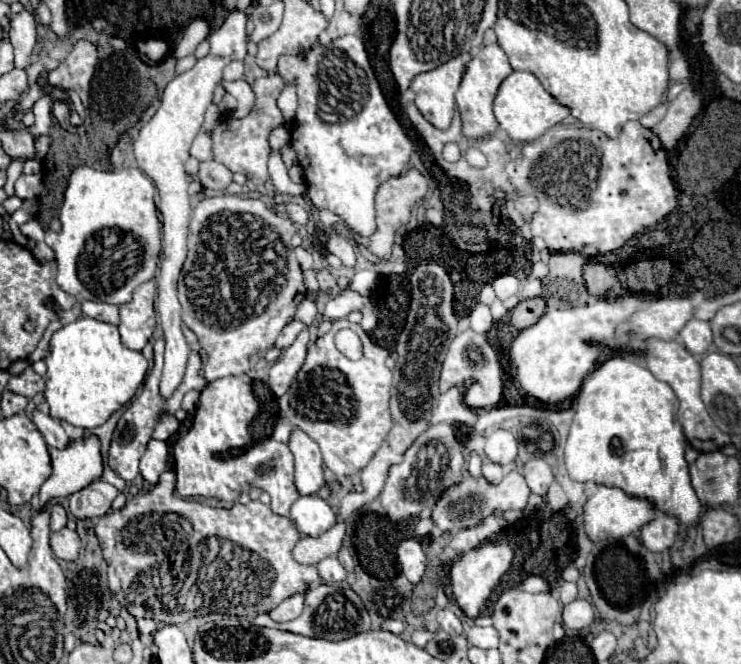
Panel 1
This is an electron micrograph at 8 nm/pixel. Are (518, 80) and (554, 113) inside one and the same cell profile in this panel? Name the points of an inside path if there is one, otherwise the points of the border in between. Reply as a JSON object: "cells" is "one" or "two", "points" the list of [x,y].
{"cells":"one","points":[[531,101]]}

